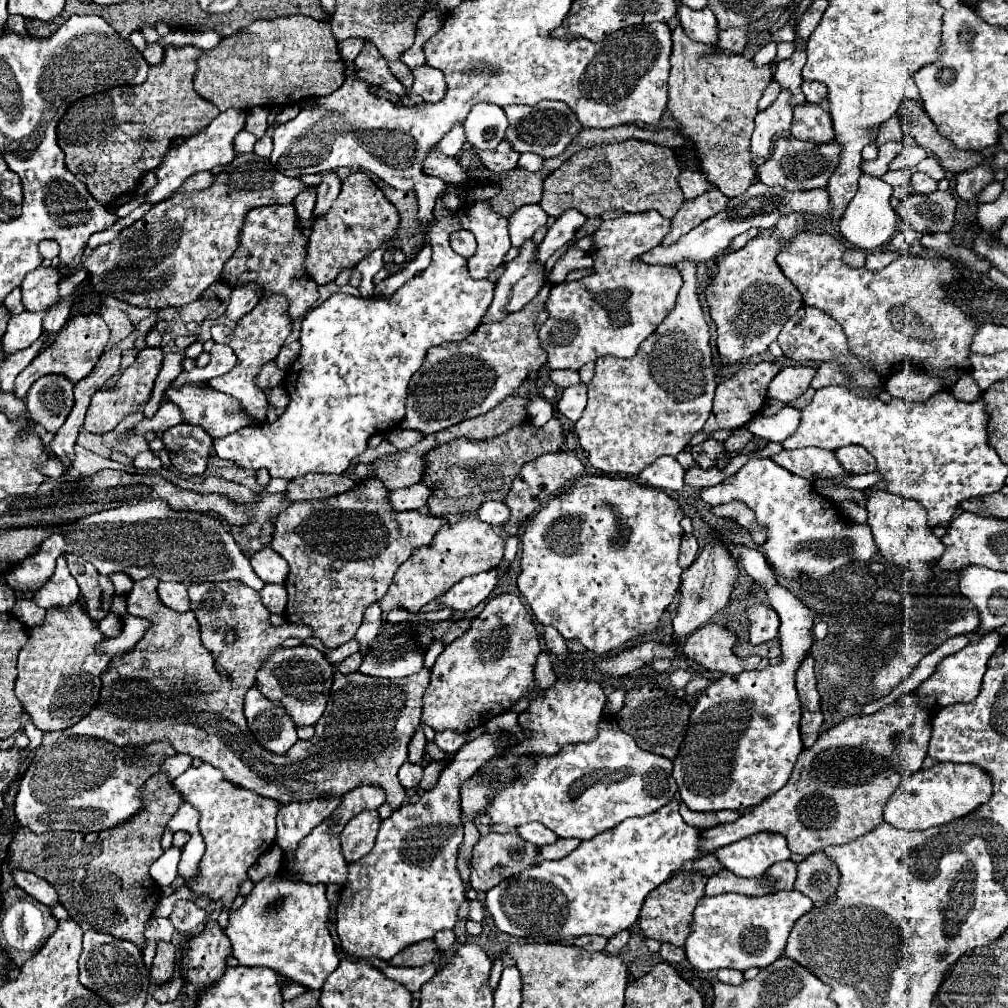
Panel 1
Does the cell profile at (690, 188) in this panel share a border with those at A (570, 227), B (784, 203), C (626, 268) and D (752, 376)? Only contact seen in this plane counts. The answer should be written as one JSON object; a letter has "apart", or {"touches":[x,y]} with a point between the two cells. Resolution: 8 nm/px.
{"A":"apart","B":"apart","C":"apart","D":"apart"}

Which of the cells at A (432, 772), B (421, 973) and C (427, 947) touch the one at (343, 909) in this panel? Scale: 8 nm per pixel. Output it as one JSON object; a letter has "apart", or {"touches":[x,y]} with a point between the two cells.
{"A":{"touches":[440,773]},"B":{"touches":[378,957]},"C":{"touches":[409,945]}}

